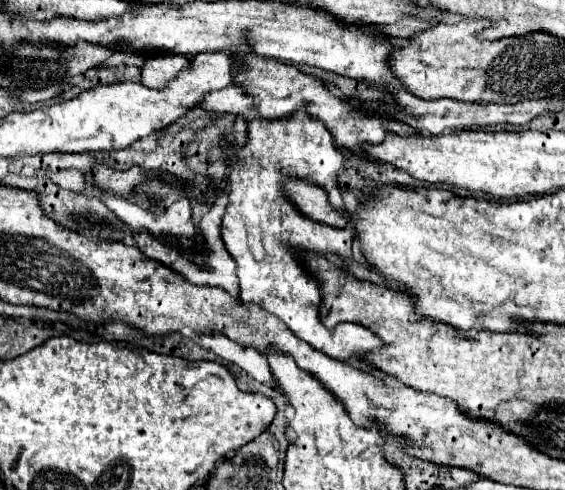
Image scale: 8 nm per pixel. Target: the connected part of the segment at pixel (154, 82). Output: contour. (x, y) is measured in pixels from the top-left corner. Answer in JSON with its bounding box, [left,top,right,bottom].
[142,56,190,90]

